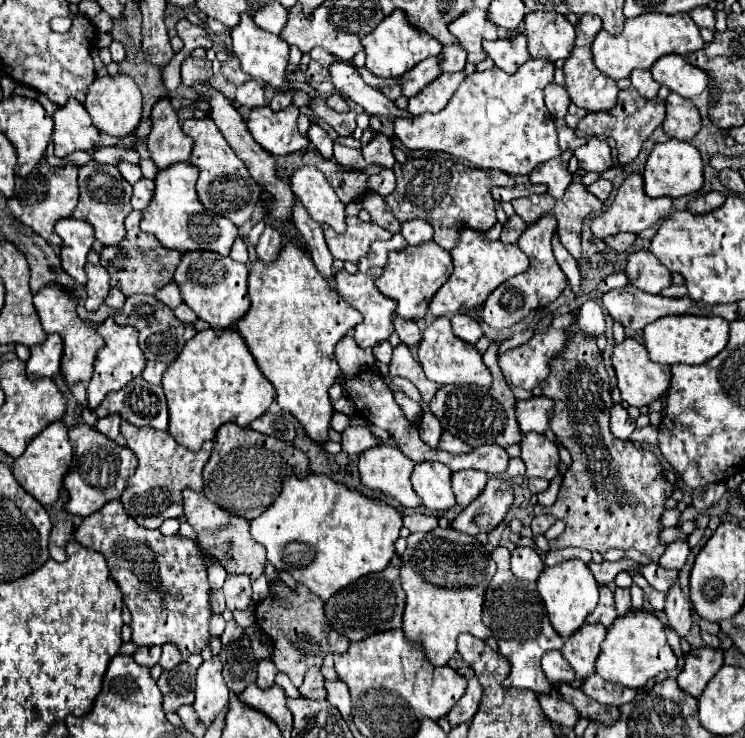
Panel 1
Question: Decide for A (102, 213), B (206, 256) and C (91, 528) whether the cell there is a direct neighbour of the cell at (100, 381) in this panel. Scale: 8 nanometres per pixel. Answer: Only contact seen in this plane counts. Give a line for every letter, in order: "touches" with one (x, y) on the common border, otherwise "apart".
A: apart
B: apart
C: apart

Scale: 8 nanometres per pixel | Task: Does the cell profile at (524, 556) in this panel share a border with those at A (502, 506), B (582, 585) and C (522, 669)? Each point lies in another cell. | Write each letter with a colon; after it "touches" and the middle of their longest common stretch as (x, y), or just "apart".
A: apart
B: touches (540, 574)
C: touches (515, 575)

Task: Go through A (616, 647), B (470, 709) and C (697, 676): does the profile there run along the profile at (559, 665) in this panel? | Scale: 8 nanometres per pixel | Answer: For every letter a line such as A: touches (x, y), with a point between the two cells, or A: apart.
A: apart
B: apart
C: apart

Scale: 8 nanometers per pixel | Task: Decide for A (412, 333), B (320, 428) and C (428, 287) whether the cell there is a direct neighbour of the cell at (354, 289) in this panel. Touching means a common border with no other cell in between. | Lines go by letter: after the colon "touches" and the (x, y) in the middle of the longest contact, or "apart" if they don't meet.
A: touches (392, 324)
B: touches (352, 306)
C: touches (385, 297)

